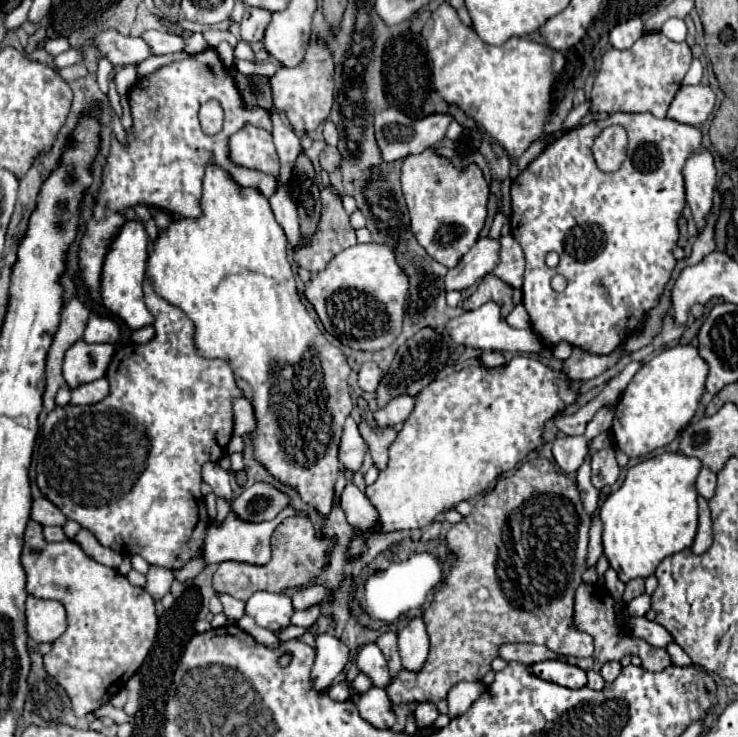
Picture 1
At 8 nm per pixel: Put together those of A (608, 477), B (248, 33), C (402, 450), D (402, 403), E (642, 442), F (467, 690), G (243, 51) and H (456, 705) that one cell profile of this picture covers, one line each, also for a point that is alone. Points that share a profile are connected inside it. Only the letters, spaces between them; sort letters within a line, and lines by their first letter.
A
B
C
D
E
F H
G

